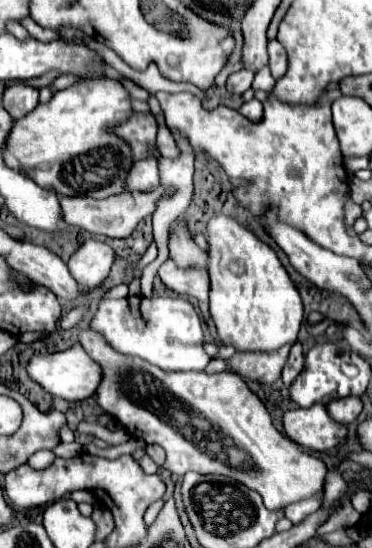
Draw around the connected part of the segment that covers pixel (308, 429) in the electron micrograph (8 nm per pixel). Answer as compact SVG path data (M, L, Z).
M312 405L310 409L298 407L298 409L284 411L282 427L288 439L312 451L330 451L348 433L346 425L334 423L334 419L328 417L324 405Z

